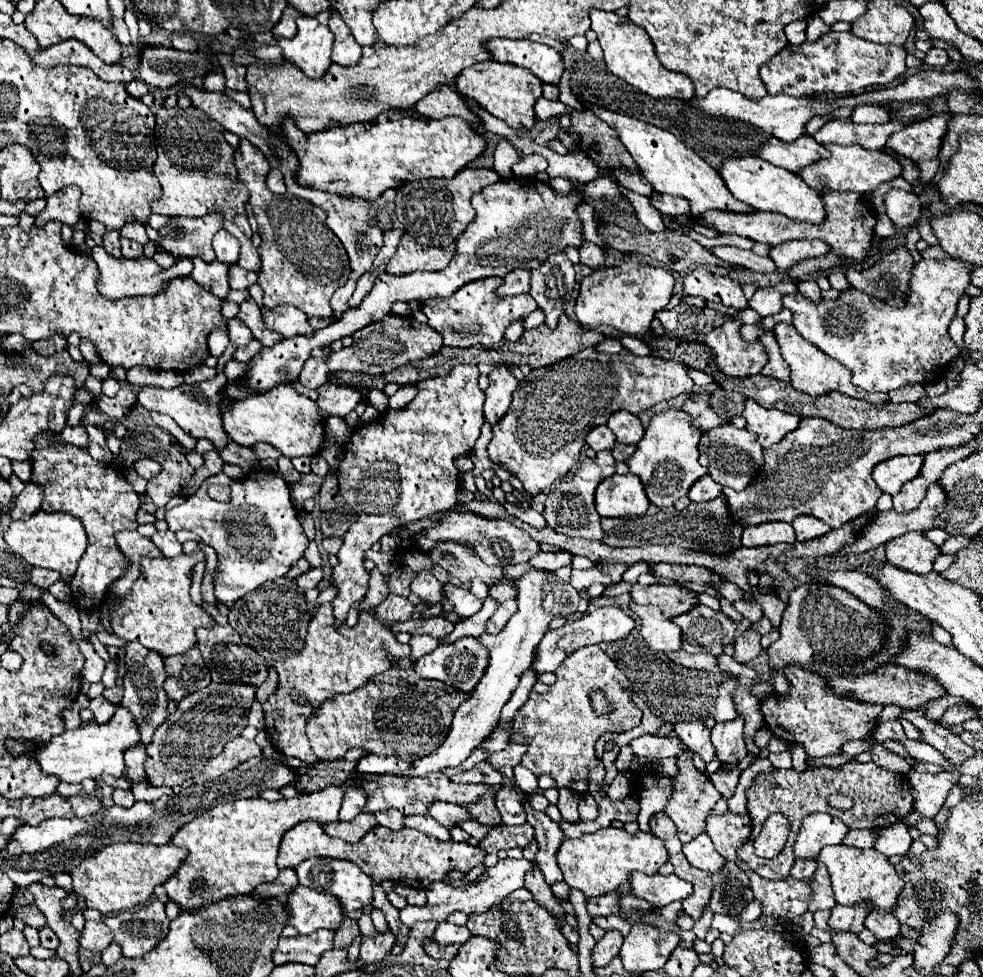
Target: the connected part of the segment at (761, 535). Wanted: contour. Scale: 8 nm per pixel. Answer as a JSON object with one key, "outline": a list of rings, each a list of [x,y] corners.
{"outline":[[[767,522],[759,526],[749,526],[743,530],[741,544],[745,548],[757,548],[757,546],[767,546],[767,544],[793,544],[795,542],[795,532],[791,524],[785,522]]]}

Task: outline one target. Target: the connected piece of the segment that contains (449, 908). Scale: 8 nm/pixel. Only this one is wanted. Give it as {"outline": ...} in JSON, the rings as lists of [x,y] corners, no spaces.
{"outline":[[[503,858],[499,860],[493,868],[487,868],[475,882],[469,882],[463,888],[453,888],[449,882],[433,882],[427,888],[427,906],[405,906],[403,910],[399,910],[399,918],[405,926],[413,926],[419,920],[445,920],[451,912],[465,912],[465,914],[481,914],[487,912],[487,908],[499,900],[503,900],[505,896],[509,896],[513,890],[521,888],[523,884],[523,876],[527,870],[531,870],[531,862],[527,862],[525,858],[521,860],[513,860],[513,858]]]}

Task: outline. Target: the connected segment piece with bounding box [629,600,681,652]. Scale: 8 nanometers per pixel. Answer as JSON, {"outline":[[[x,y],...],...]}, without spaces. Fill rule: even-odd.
{"outline":[[[633,600],[629,602],[629,610],[635,620],[641,622],[639,634],[641,638],[655,650],[681,650],[681,628],[667,620],[659,608],[655,606],[639,606]]]}

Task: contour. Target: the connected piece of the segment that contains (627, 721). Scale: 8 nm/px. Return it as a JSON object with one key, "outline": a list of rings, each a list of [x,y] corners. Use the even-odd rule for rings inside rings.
{"outline":[[[587,646],[581,648],[577,652],[573,652],[571,656],[567,656],[567,660],[557,668],[557,682],[551,686],[551,690],[547,694],[537,694],[537,692],[529,692],[527,702],[519,708],[519,712],[513,718],[513,734],[511,734],[511,742],[509,744],[525,744],[527,752],[523,754],[521,764],[525,768],[529,768],[535,776],[539,774],[549,774],[557,788],[569,788],[577,794],[589,794],[595,798],[597,808],[599,808],[599,816],[593,822],[559,822],[565,836],[579,836],[579,832],[595,832],[599,828],[609,826],[613,820],[621,820],[621,822],[635,822],[637,814],[639,814],[639,790],[641,790],[641,776],[633,776],[633,790],[623,798],[623,800],[613,800],[605,794],[601,794],[601,788],[605,784],[605,768],[601,764],[601,760],[597,758],[595,752],[595,744],[597,740],[607,734],[607,732],[627,732],[635,726],[641,724],[641,710],[637,708],[637,704],[633,702],[631,694],[633,694],[633,686],[631,682],[625,678],[625,674],[615,666],[613,658],[607,656],[599,646]],[[593,692],[601,692],[607,702],[611,704],[611,712],[607,714],[595,714],[593,710],[593,702],[591,702],[591,694]]]}

